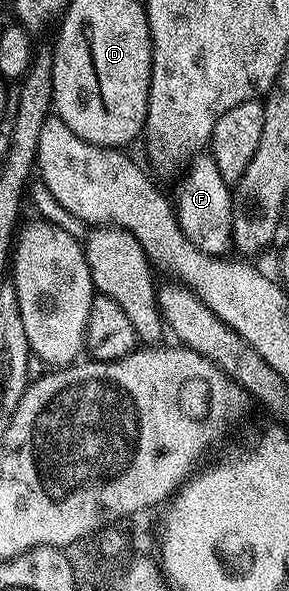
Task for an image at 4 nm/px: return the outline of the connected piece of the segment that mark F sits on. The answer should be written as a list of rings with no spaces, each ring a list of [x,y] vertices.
[[[209,153],[198,154],[184,171],[185,176],[177,183],[177,199],[175,195],[175,210],[179,225],[191,241],[191,245],[203,249],[203,253],[208,255],[224,256],[230,250],[233,241],[231,229],[233,196],[230,184],[225,183],[223,177],[219,177],[217,163]]]

